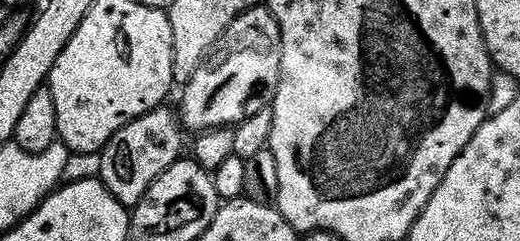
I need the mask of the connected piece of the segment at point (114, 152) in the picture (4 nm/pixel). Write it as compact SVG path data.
M158 106L149 112L144 112L139 118L127 122L101 147L101 163L97 176L101 185L113 195L127 210L132 210L147 194L147 186L167 170L182 155L181 132L183 125L178 113L169 106Z

